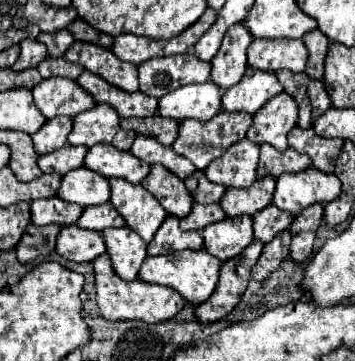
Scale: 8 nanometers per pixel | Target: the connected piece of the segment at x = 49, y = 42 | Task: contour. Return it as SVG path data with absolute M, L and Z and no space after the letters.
M63 29L59 33L39 33L37 41L47 47L47 53L49 53L47 57L53 57L55 59L59 55L65 55L67 47L71 47L71 43L75 39L73 39L73 35L67 29Z

